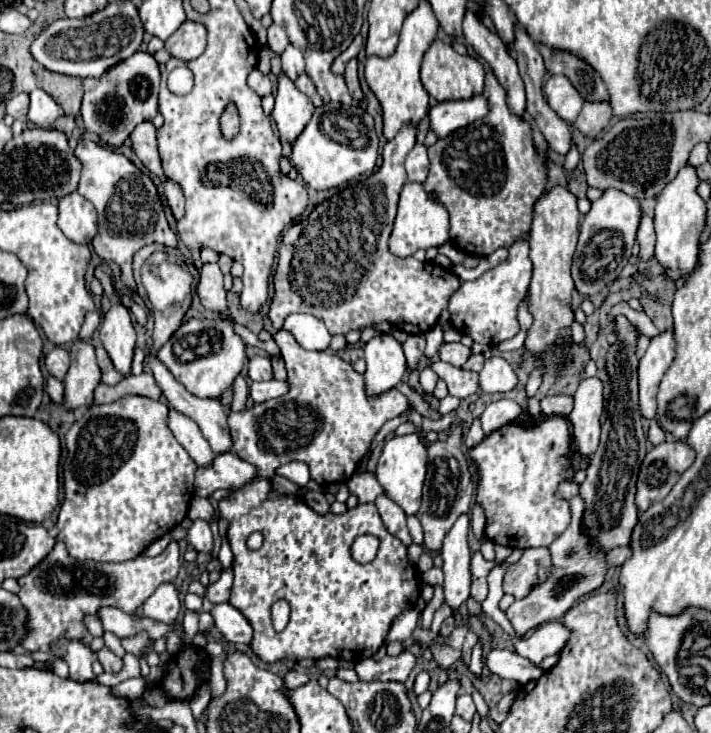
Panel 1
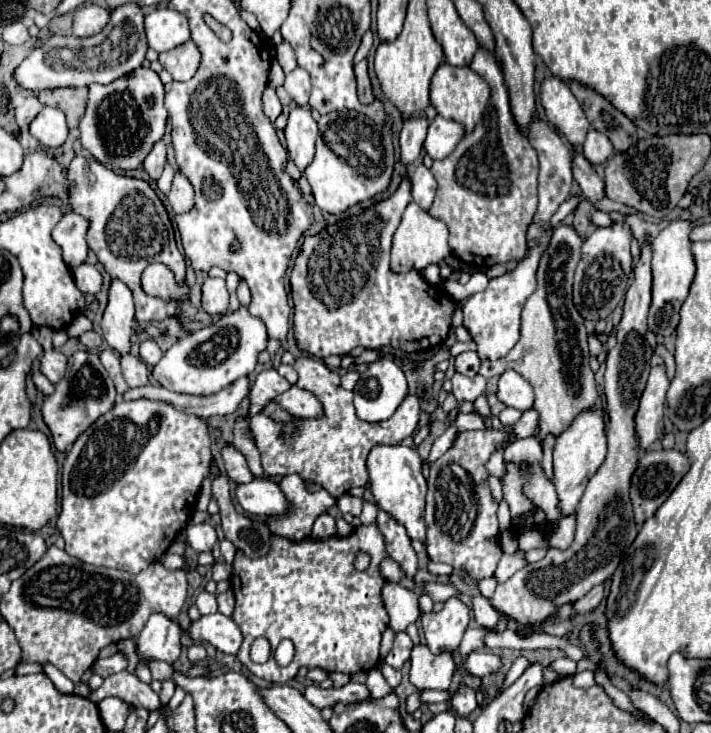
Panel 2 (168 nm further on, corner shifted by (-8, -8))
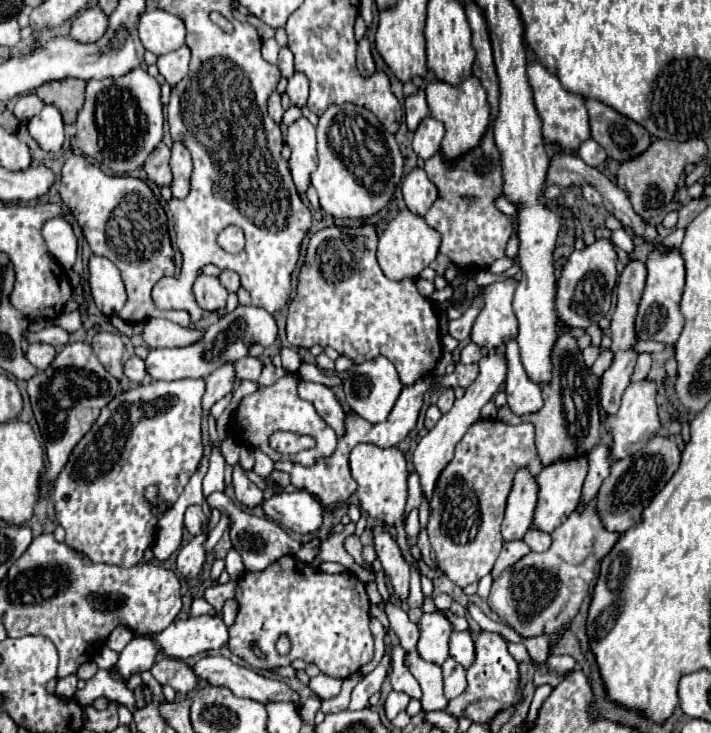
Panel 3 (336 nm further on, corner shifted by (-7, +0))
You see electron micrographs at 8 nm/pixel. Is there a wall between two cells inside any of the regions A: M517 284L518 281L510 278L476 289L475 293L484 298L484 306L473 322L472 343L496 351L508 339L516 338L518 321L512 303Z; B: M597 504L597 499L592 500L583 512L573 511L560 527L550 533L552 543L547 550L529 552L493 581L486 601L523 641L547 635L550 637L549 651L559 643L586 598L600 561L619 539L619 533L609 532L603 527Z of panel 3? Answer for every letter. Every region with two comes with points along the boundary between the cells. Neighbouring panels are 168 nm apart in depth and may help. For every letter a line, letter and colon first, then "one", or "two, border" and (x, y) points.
A: one
B: one

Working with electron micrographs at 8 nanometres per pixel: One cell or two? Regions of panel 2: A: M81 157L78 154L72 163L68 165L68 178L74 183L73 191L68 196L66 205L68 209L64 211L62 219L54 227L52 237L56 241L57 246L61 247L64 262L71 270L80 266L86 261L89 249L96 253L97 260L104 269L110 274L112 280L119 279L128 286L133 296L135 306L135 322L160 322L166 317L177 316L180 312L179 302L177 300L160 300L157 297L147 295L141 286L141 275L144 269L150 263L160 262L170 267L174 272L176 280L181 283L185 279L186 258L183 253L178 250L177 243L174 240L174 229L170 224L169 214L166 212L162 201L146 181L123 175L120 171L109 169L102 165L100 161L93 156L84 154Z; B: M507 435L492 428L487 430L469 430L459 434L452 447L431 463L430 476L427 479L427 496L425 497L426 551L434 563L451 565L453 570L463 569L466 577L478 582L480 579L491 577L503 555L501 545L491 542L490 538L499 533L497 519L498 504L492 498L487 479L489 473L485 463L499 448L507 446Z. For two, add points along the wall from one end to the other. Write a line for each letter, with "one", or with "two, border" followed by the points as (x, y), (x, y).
A: two, border (68, 209), (70, 208), (78, 212), (87, 219), (88, 227), (85, 239), (89, 248)
B: one

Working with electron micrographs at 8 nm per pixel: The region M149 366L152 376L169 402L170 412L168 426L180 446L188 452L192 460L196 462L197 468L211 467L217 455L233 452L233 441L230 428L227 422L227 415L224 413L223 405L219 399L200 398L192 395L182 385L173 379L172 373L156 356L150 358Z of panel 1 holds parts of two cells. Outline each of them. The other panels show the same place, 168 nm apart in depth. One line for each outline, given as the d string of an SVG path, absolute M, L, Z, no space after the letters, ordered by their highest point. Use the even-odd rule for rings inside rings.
M156 356L150 358L149 366L152 370L151 374L156 380L157 385L161 387L164 397L169 402L169 406L176 409L180 414L184 414L189 419L192 419L193 423L197 423L201 434L208 441L214 454L221 455L223 453L233 452L233 441L227 422L227 415L224 413L223 405L220 404L219 399L200 398L192 395L192 393L185 389L182 383L176 382L173 379L172 373L168 371L167 367L161 361L156 359Z
M170 407L168 426L180 446L188 452L197 468L211 467L217 454L214 454L197 423Z

